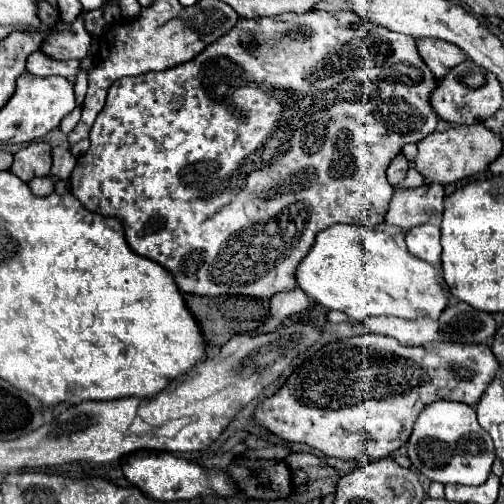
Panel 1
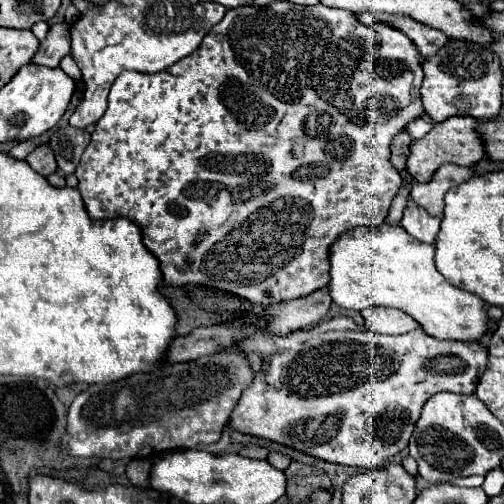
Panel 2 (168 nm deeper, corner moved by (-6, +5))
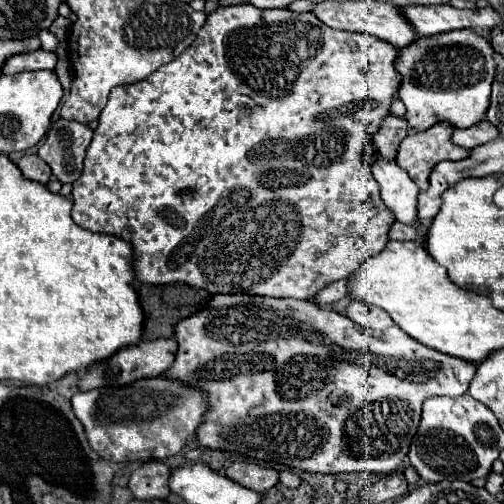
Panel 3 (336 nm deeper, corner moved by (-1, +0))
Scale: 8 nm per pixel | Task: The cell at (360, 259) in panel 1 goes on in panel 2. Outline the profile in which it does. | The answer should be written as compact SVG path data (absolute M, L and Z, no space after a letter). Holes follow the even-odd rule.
M384 223L380 229L370 229L370 227L358 227L348 233L344 233L330 249L330 295L336 305L344 309L368 309L372 305L380 307L396 307L410 315L430 337L436 339L452 339L452 341L478 341L484 333L490 329L490 317L488 317L488 307L480 297L462 291L448 283L442 273L434 265L434 245L416 241L406 233L402 225L388 225Z

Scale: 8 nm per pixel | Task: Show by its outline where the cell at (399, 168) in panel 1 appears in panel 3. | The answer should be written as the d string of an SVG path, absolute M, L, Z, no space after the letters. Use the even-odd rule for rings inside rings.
M389 114L385 118L385 122L381 124L379 134L373 136L373 146L379 150L379 154L387 160L395 160L397 156L397 148L401 144L401 140L409 134L409 126L405 120Z

